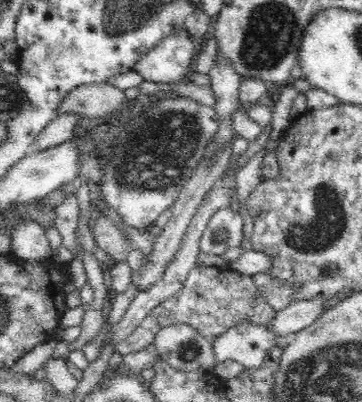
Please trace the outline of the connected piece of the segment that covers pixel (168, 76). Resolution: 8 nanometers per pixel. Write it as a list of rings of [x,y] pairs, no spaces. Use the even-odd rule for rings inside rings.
[[[184,29],[175,30],[174,33],[164,36],[165,38],[151,50],[148,50],[138,65],[134,68],[144,80],[150,82],[162,82],[162,84],[176,84],[187,81],[186,76],[190,72],[190,65],[195,58],[195,47],[190,33]]]

